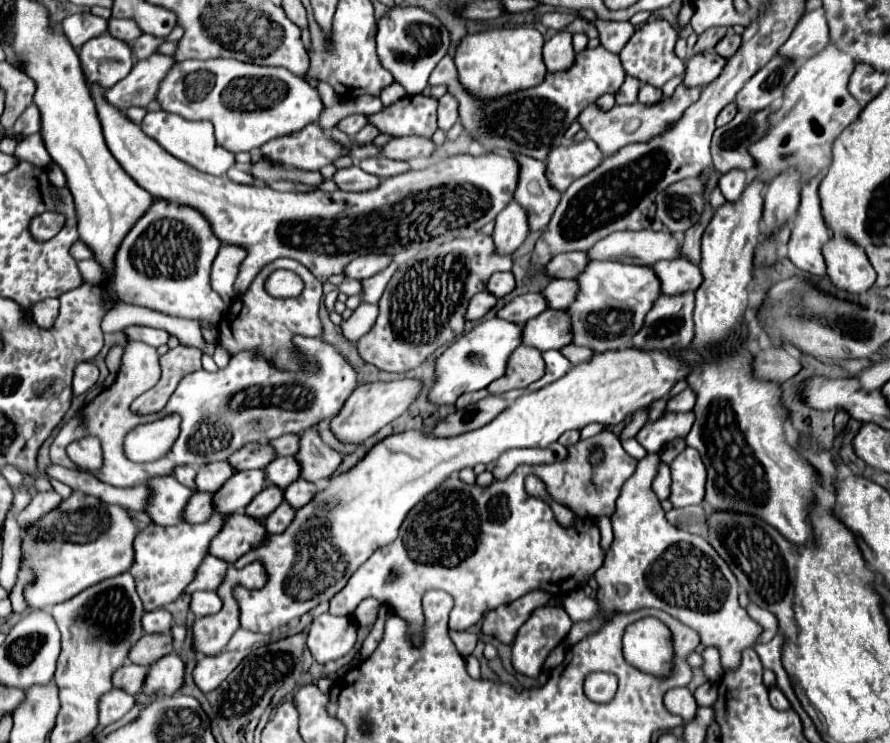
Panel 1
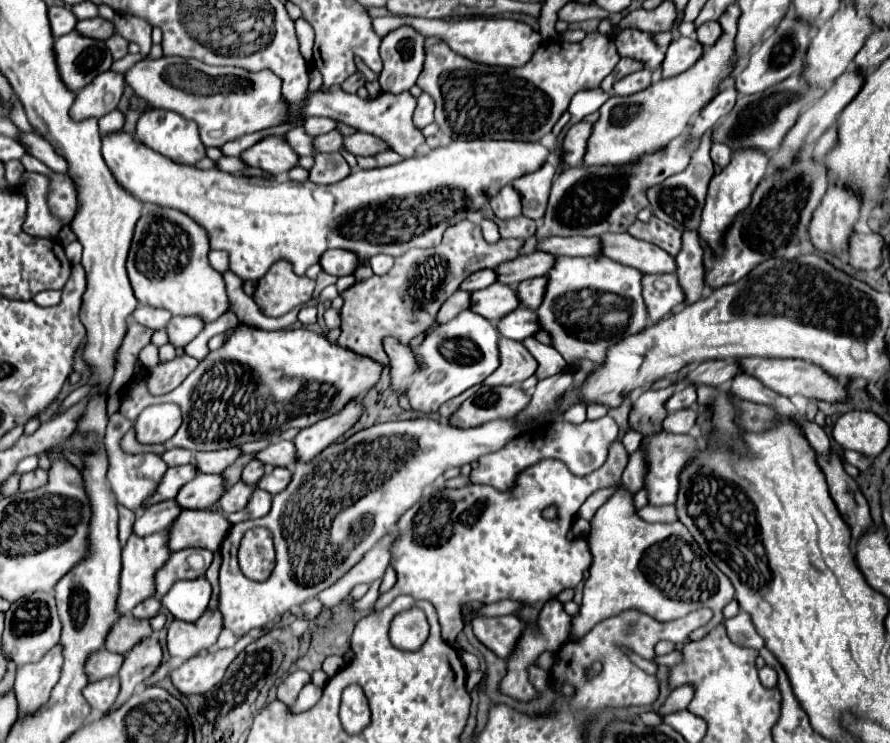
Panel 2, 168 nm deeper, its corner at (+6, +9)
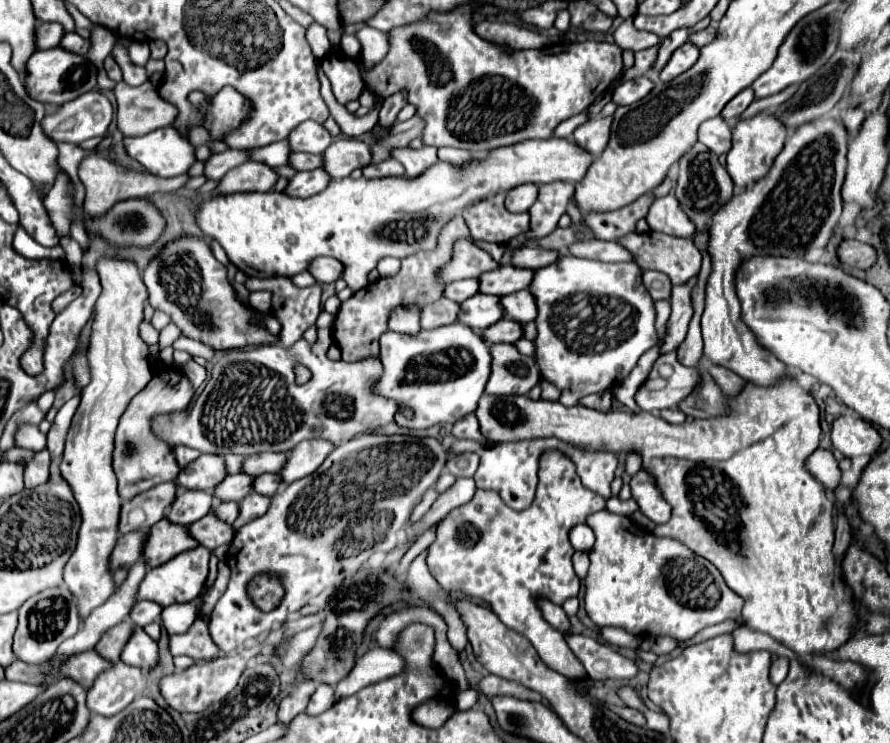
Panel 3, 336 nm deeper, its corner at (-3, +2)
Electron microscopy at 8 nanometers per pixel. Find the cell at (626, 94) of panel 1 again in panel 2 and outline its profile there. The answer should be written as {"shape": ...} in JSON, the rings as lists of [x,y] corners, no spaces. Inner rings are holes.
{"shape":[[[621,58],[621,60],[619,60],[619,64],[615,66],[615,70],[611,72],[611,76],[607,76],[607,80],[603,80],[601,88],[603,88],[607,94],[611,94],[611,96],[613,96],[613,92],[611,92],[613,84],[615,84],[617,80],[621,80],[623,76],[627,76],[627,74],[631,74],[631,72],[637,72],[637,70],[641,70],[641,68],[643,68],[643,64],[639,64],[637,60]]]}

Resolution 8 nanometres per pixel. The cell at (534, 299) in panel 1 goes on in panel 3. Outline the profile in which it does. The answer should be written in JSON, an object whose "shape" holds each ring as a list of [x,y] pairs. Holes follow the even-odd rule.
{"shape":[[[472,295],[472,299],[466,299],[460,305],[458,321],[466,327],[472,327],[476,333],[482,333],[486,327],[502,319],[502,307],[500,299],[494,295]]]}

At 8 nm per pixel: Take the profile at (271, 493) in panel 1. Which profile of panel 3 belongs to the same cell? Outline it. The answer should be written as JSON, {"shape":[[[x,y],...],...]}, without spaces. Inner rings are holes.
{"shape":[[[214,503],[212,505],[212,513],[224,521],[224,523],[234,523],[236,515],[238,515],[238,503]]]}

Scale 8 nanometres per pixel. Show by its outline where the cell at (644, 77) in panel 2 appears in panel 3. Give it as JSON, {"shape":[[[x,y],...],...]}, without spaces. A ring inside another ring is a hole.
{"shape":[[[644,75],[640,79],[630,79],[628,83],[620,83],[614,89],[612,101],[616,105],[632,105],[632,103],[644,99],[652,91],[652,87],[654,87],[654,83]]]}

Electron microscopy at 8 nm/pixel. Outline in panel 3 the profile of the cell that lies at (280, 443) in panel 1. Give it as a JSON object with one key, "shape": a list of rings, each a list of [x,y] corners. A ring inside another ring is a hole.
{"shape":[[[212,513],[188,525],[188,533],[192,535],[192,539],[196,539],[200,545],[204,545],[210,551],[232,541],[232,527],[228,523],[218,521]]]}

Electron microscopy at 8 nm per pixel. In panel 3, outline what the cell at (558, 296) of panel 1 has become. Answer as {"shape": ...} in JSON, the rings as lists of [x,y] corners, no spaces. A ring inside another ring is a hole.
{"shape":[[[528,289],[500,297],[500,305],[504,307],[506,319],[526,323],[526,321],[534,321],[536,317],[536,303]]]}

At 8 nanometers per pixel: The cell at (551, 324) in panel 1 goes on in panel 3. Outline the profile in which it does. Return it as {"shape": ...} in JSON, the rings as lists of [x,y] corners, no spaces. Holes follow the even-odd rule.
{"shape":[[[500,319],[492,327],[486,327],[482,337],[490,345],[492,343],[514,343],[516,339],[522,337],[522,327],[520,327],[520,323],[516,323],[512,319]]]}

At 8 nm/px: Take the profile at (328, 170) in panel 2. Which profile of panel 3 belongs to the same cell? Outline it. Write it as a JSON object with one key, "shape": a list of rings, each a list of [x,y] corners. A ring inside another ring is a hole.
{"shape":[[[314,169],[314,171],[300,171],[292,179],[288,179],[288,185],[284,189],[286,195],[292,197],[312,197],[326,189],[330,177],[326,175],[324,169]]]}

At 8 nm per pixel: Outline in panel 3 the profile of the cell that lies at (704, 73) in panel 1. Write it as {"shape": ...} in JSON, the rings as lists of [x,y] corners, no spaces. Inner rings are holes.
{"shape":[[[684,43],[682,47],[678,47],[678,49],[672,53],[670,61],[666,63],[666,67],[664,67],[662,73],[660,73],[660,79],[662,79],[662,81],[672,81],[672,79],[678,77],[682,71],[688,71],[688,69],[696,63],[698,55],[700,55],[698,47],[694,47],[692,43]]]}

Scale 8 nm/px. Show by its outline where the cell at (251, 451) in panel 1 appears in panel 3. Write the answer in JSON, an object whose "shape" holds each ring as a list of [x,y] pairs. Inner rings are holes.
{"shape":[[[200,455],[196,461],[188,463],[188,467],[184,467],[178,477],[176,477],[176,485],[180,489],[198,489],[198,491],[212,491],[212,487],[216,487],[222,479],[226,477],[226,467],[222,457],[218,455]]]}

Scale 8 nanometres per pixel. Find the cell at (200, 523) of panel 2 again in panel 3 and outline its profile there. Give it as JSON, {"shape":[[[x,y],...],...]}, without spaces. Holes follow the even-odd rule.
{"shape":[[[158,521],[150,527],[144,539],[142,559],[148,567],[158,567],[182,551],[198,547],[198,543],[188,535],[186,527],[174,525],[170,521]]]}

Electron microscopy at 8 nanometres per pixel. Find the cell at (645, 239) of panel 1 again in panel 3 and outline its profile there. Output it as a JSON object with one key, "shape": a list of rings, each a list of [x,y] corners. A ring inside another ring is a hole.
{"shape":[[[522,247],[512,253],[510,265],[514,267],[524,267],[524,269],[540,269],[548,263],[554,263],[560,257],[558,251],[548,251],[548,249],[532,249],[532,247]]]}

